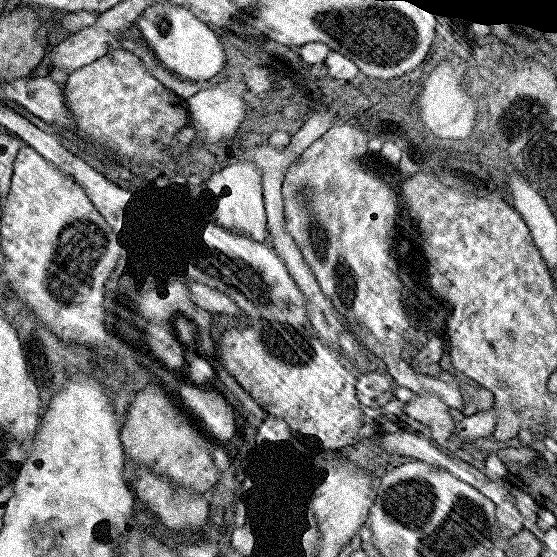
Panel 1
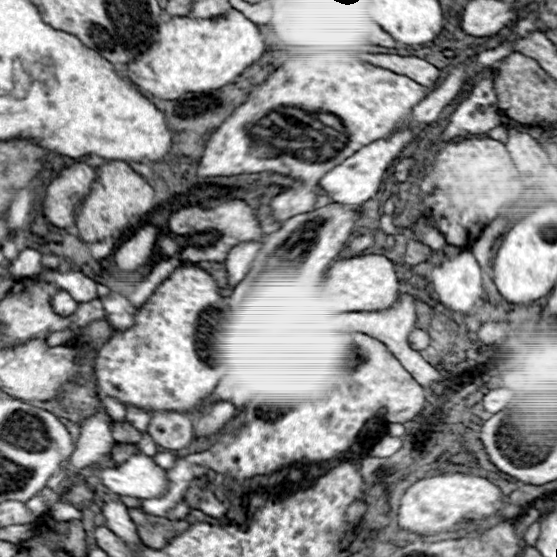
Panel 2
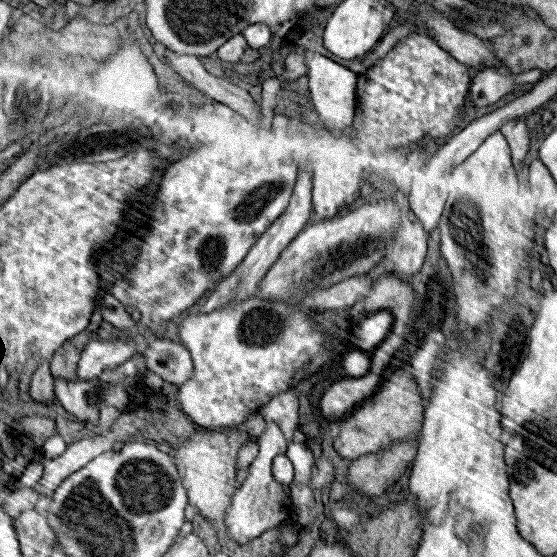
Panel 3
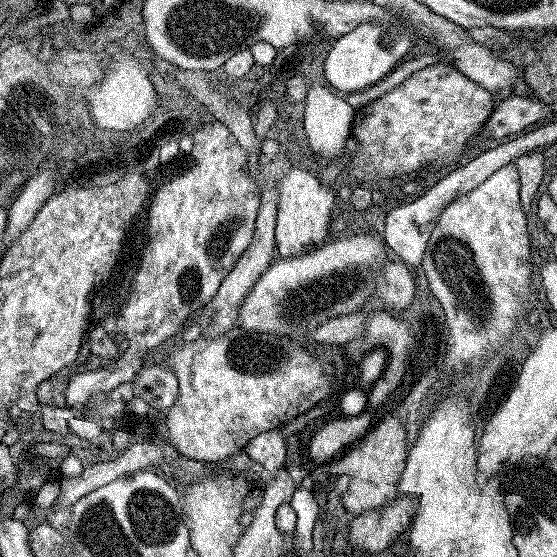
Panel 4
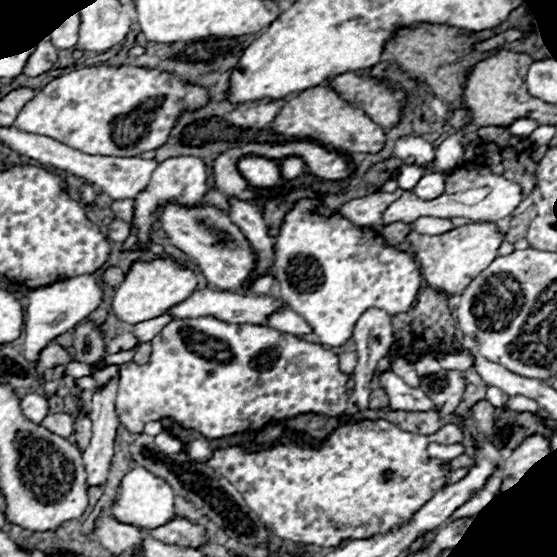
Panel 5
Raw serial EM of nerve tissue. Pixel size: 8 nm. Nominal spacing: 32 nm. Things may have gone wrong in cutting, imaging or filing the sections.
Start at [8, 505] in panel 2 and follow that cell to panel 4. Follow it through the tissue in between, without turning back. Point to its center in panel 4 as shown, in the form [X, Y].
[61, 516]

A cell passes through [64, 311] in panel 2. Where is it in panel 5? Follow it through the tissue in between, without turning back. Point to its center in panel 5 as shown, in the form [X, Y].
[430, 185]

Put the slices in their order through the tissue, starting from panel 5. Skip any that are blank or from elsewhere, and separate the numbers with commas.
5, 3, 4, 1, 2

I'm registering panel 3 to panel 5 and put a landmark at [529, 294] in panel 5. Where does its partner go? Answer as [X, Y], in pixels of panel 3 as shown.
[135, 518]

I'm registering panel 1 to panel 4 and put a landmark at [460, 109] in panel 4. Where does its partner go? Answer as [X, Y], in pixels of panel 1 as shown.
[91, 94]

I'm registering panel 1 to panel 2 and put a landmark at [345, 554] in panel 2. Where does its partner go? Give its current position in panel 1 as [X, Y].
[490, 184]

